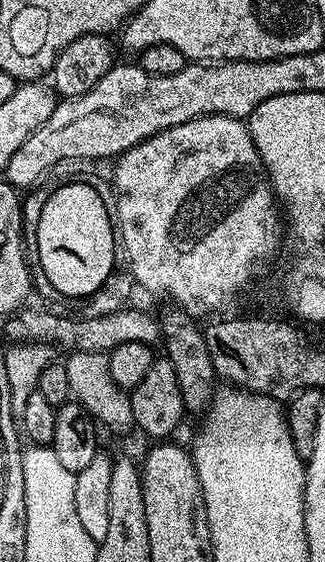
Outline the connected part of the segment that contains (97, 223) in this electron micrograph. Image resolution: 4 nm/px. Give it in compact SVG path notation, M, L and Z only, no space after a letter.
M65 183L57 187L45 199L41 212L37 215L37 253L36 261L45 262L41 271L49 271L49 279L61 287L61 294L73 291L74 300L81 301L81 291L96 294L101 284L113 272L113 244L115 242L115 223L111 218L111 207L89 183Z

